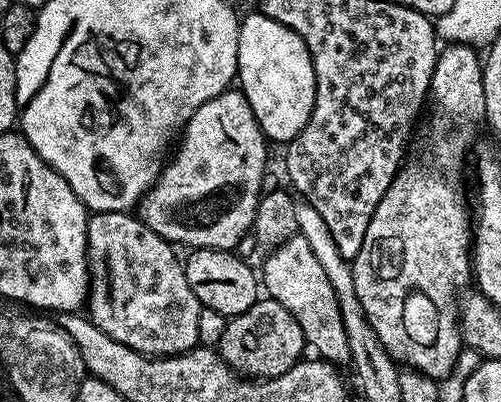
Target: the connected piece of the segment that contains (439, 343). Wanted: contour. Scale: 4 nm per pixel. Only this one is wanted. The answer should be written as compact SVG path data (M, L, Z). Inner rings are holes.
M468 43L442 46L437 53L435 73L431 73L429 95L433 99L434 115L433 128L429 131L429 156L425 163L413 163L410 167L408 164L398 171L387 193L383 193L383 201L379 201L371 217L371 225L367 225L363 249L351 260L351 266L355 293L363 305L363 313L389 356L406 368L422 371L429 378L440 381L453 372L463 348L459 296L468 283L470 286L473 270L471 207L465 204L464 193L453 182L460 177L461 166L465 163L469 130L485 123L483 59L478 48Z

